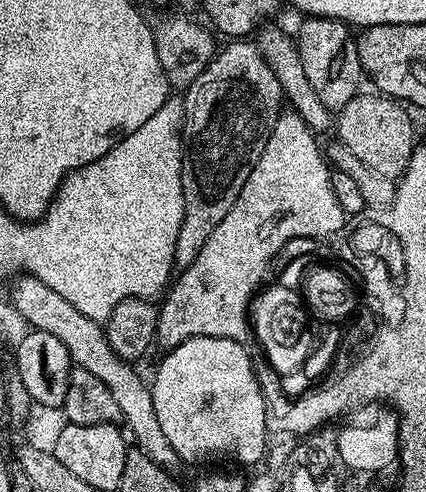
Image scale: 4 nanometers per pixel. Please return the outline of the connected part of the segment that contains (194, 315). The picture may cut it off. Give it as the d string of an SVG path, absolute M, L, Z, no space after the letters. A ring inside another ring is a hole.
M281 112L234 207L214 227L214 235L206 239L194 263L183 269L163 294L156 319L159 344L173 347L202 336L247 342L250 302L276 252L295 237L312 239L315 233L346 225L346 214L334 196L329 162L316 141L317 134L299 113Z

